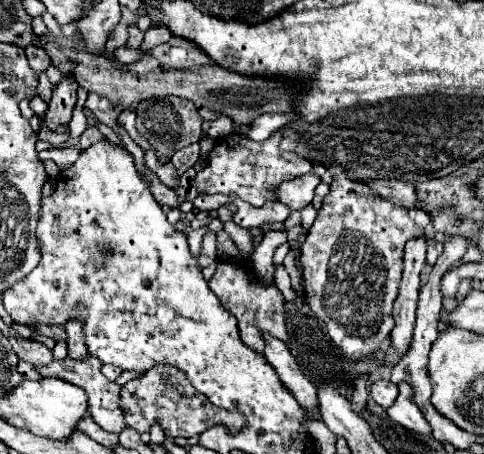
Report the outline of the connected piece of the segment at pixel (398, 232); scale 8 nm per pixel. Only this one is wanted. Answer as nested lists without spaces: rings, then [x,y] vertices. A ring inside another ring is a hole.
[[[344,173],[334,177],[330,191],[324,197],[324,205],[318,211],[316,221],[312,223],[302,245],[300,263],[304,271],[306,301],[312,313],[326,323],[328,335],[348,361],[368,357],[390,335],[394,327],[392,305],[398,295],[398,285],[404,271],[404,243],[412,239],[412,235],[424,235],[424,229],[408,217],[404,207],[396,207],[380,199],[380,195],[376,195],[368,185],[356,183]]]

